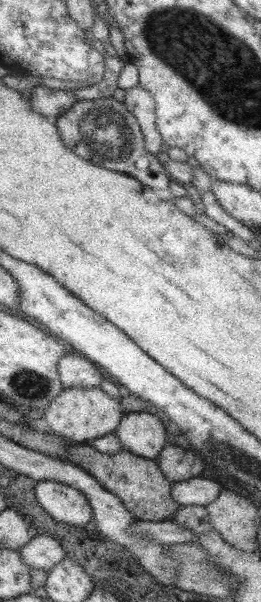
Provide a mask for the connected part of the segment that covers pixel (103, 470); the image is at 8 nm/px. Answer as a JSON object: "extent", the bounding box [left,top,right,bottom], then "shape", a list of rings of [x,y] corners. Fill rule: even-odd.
{"extent":[64,439,182,521],"shape":[[[64,439],[64,442],[68,448],[68,462],[88,471],[102,486],[118,496],[136,518],[166,521],[182,507],[172,496],[172,481],[166,478],[155,459],[142,458],[126,449],[116,454],[102,454],[88,442],[74,442],[70,439]]]}

